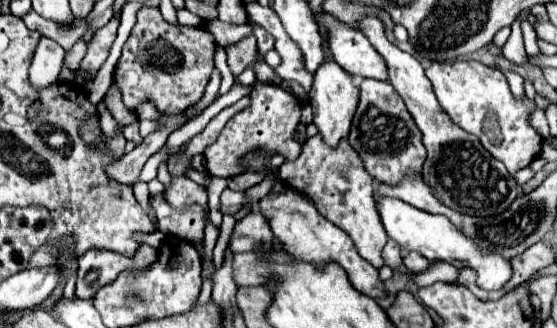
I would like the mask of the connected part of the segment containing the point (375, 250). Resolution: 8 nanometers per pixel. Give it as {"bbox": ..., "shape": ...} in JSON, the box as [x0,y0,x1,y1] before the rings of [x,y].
{"bbox":[279,135,387,269],"shape":[[[319,135],[311,137],[305,145],[301,155],[293,163],[283,163],[279,169],[279,179],[289,185],[291,189],[303,193],[307,199],[313,201],[317,211],[347,231],[347,235],[353,239],[359,255],[369,261],[375,269],[381,269],[385,265],[381,257],[381,249],[387,243],[387,233],[381,223],[375,197],[373,197],[373,179],[365,171],[365,165],[361,163],[361,157],[347,139],[339,143],[337,149],[331,149],[323,143]]]}

